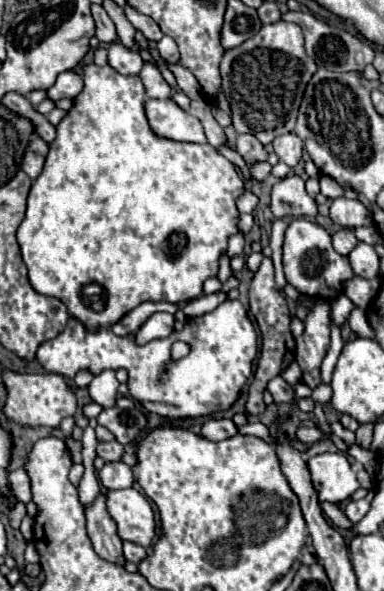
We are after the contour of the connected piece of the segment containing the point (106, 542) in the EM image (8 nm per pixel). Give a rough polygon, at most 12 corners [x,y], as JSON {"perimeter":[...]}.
{"perimeter":[[107,496],[85,506],[85,526],[95,552],[117,566],[127,560]]}

